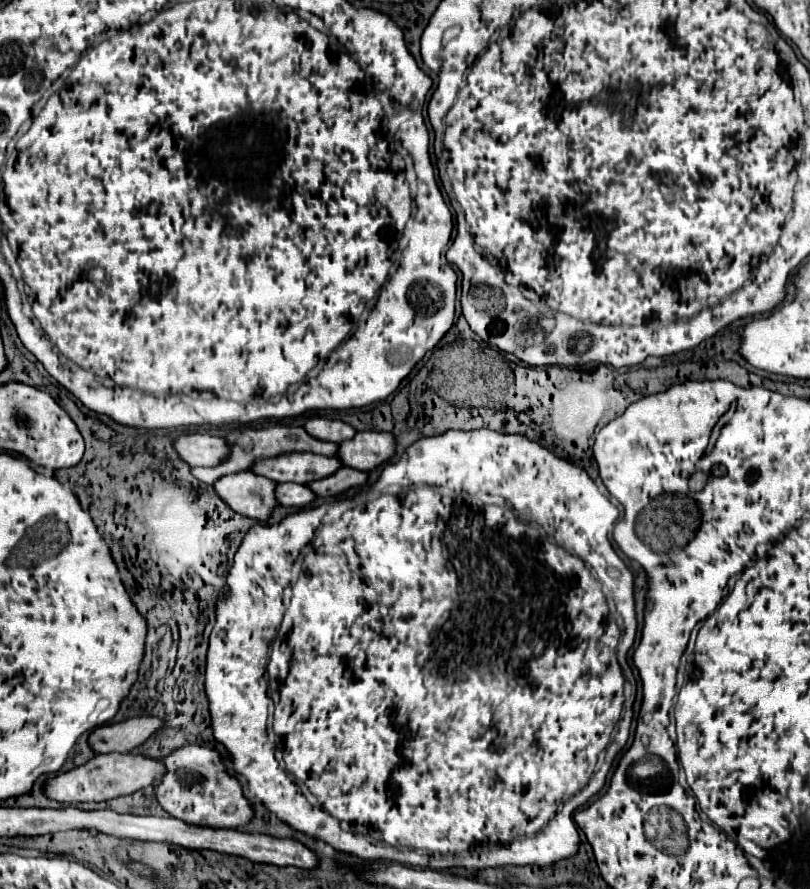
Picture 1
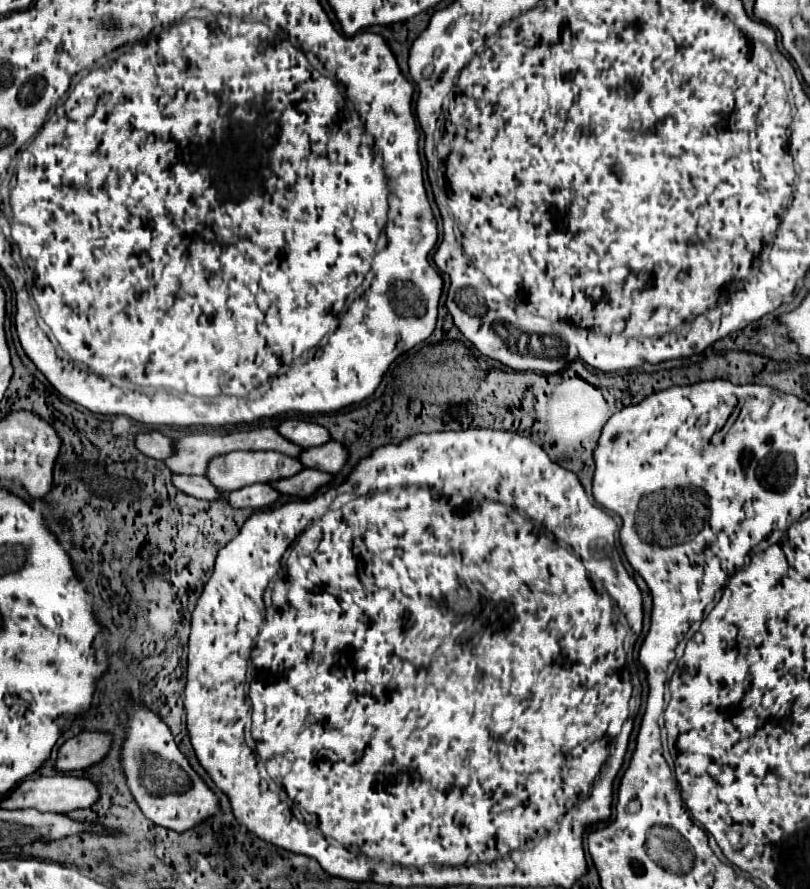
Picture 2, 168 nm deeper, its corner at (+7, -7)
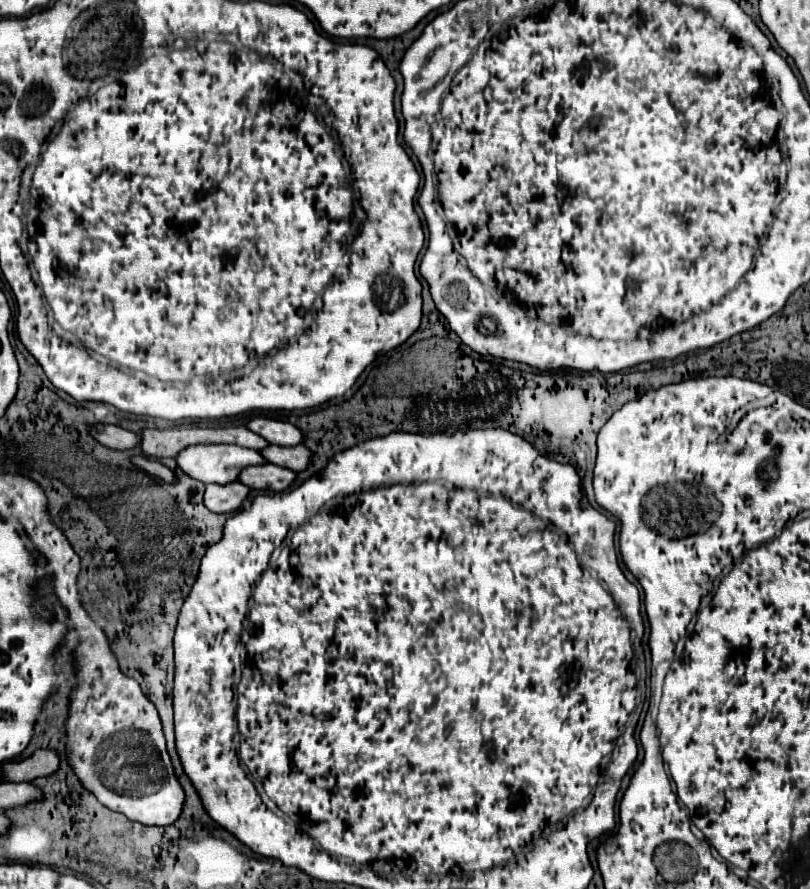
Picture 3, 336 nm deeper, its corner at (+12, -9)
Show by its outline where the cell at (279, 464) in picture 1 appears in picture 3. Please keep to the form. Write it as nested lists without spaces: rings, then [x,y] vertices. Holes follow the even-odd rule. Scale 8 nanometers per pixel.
[[[196,444],[184,448],[176,462],[194,480],[204,484],[230,484],[238,480],[244,468],[264,466],[266,458],[258,450],[234,444]]]

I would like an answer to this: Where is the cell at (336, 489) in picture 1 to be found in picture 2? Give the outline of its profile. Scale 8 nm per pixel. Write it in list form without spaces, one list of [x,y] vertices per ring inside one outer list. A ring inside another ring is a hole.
[[[303,468],[299,474],[293,474],[291,478],[279,478],[275,482],[269,482],[269,486],[273,486],[281,494],[289,494],[289,496],[297,496],[297,498],[309,498],[315,494],[317,488],[329,484],[331,480],[333,480],[333,476],[327,472]]]

